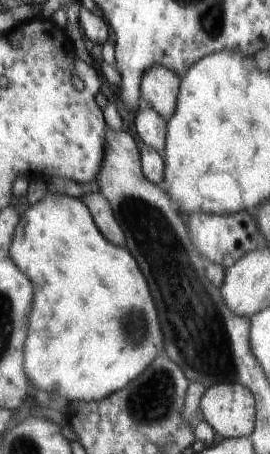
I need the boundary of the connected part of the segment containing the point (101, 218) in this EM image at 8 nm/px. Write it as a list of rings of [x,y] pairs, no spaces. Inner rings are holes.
[[[89,193],[80,198],[88,207],[88,211],[92,212],[92,216],[96,217],[97,228],[105,231],[105,235],[109,235],[109,239],[113,239],[113,243],[117,243],[119,247],[125,247],[125,237],[123,231],[115,219],[112,205],[107,203],[107,199],[101,193]]]

